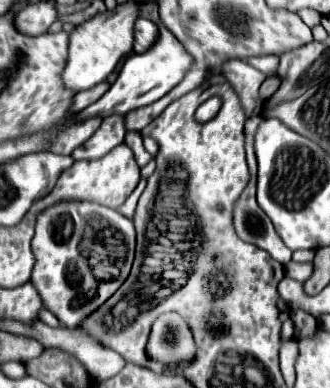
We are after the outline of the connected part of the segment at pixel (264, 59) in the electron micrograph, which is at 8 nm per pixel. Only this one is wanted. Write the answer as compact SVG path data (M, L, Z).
M259 56L259 58L249 58L247 62L266 76L273 76L279 64L279 56Z

